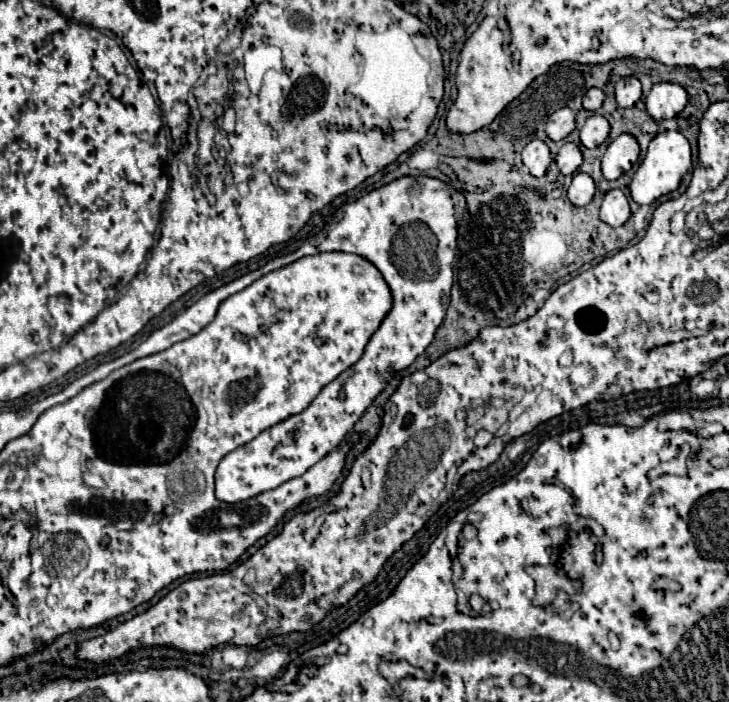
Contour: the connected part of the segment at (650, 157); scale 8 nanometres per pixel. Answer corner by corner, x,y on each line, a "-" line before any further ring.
664,131
658,133
650,145
648,145
648,153
644,157
644,161
640,163
640,167
636,169
632,183
630,183
630,195
638,205
650,205
652,201
660,199
662,195
678,189
682,177
686,175
686,171
692,168
691,146
688,139
680,133
680,131

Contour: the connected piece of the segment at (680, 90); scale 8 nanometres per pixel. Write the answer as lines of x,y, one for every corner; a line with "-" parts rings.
656,83
646,97
646,111
652,119
672,119
676,117
688,103
688,95
684,87
676,83

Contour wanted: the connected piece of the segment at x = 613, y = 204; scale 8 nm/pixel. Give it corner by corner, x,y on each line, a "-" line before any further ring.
612,189
604,195
600,207
600,219
610,227
620,227
630,219
630,205
620,189

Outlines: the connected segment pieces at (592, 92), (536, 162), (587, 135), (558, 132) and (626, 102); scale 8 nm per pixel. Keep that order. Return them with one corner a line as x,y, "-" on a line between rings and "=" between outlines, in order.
588,89
588,93
584,95
584,109
596,111
600,109
602,101
604,101
604,93
600,89
=
540,139
530,141
522,151
522,161
524,161
524,165
530,169
530,173
534,177
542,177
546,173
548,165
550,165
550,161
552,161
548,145
544,141
540,141
=
592,115
580,129
580,143
588,149
594,149
608,139
608,133
610,133
610,123
602,115
=
564,107
564,109
558,109
550,115
550,119
546,123
546,135
552,141
562,141
574,131
574,127
576,127
574,125
574,111
=
624,77
616,83
616,101
620,107
632,107
642,97
642,87
636,77

